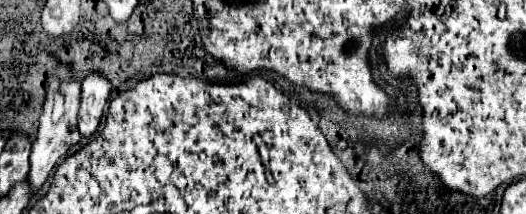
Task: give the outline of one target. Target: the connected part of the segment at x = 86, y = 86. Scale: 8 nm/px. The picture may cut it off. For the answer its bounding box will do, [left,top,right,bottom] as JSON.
[78,72,112,136]

